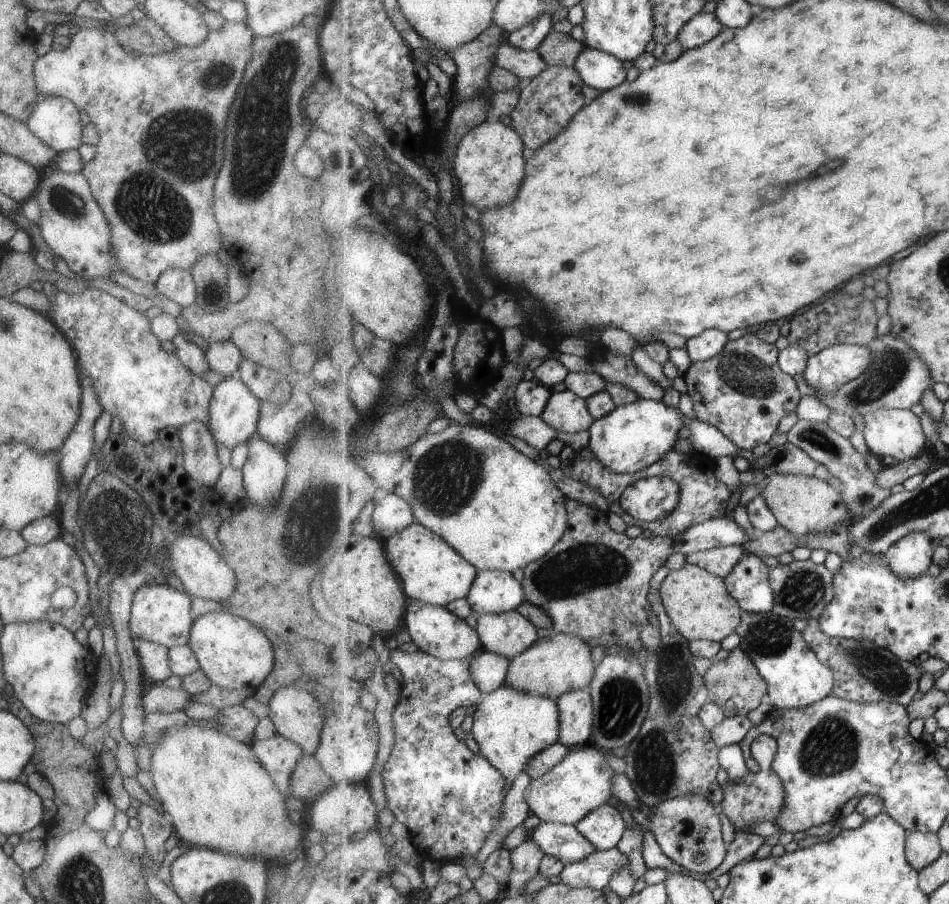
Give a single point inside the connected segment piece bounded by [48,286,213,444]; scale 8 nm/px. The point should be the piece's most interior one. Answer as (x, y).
(146, 388)

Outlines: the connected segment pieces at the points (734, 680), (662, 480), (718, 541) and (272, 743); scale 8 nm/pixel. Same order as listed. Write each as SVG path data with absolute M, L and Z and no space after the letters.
M740 646L718 663L713 663L704 676L710 692L710 700L718 704L727 717L746 715L761 706L761 698L768 694L768 682L761 676L754 660Z
M670 476L638 480L626 488L623 508L642 521L654 521L670 515L680 503L682 488Z
M725 515L721 518L712 518L704 523L692 526L687 532L675 537L675 550L687 556L689 553L704 551L705 549L728 547L751 541L751 536L745 534L745 530L733 521L733 518Z
M277 733L269 738L251 742L250 749L254 758L267 771L284 798L290 798L290 776L302 757L302 748Z

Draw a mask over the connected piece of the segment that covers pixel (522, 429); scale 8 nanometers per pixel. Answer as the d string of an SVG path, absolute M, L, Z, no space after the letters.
M521 414L509 428L512 435L523 439L537 451L547 448L547 444L557 436L557 430L547 424L541 415Z

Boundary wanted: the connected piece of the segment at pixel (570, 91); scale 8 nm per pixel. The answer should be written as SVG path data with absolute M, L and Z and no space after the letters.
M553 65L521 90L518 107L511 118L515 130L523 137L527 154L535 154L539 148L556 139L589 103L583 96L583 84L584 80L575 67Z

